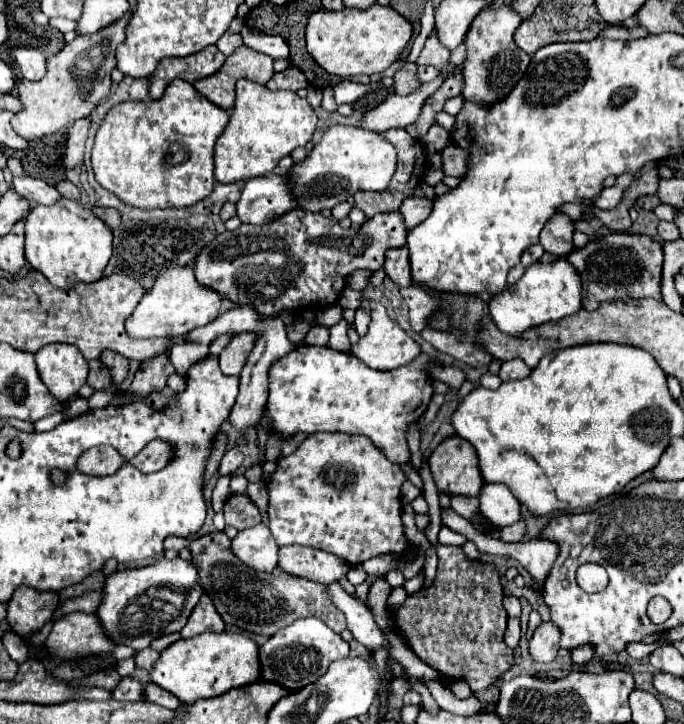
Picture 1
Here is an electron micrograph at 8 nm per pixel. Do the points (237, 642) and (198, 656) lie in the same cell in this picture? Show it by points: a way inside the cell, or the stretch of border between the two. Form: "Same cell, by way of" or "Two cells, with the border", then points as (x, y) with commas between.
Same cell, by way of (206, 655)

